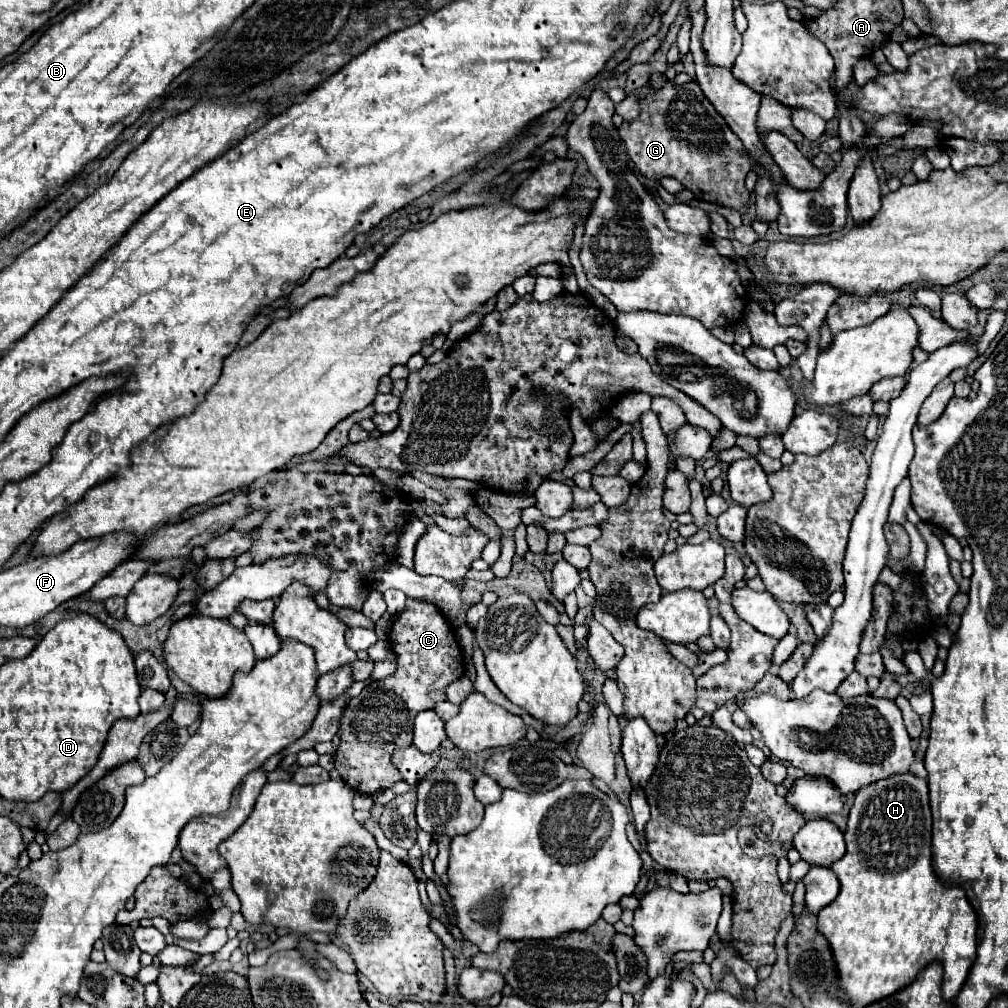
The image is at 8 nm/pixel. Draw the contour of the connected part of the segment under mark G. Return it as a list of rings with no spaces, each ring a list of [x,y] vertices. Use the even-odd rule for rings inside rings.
[[[695,81],[685,85],[665,83],[661,91],[649,91],[639,103],[641,115],[619,127],[627,153],[647,179],[673,177],[691,189],[701,201],[743,211],[749,203],[745,175],[753,169],[741,139],[727,127],[725,119],[707,101]]]

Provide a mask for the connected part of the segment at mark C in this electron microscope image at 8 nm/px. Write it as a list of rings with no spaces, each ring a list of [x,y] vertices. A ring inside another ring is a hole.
[[[407,599],[405,611],[401,611],[393,623],[389,641],[393,645],[393,651],[397,655],[397,671],[385,679],[379,679],[371,685],[367,685],[357,697],[353,697],[347,707],[343,709],[343,715],[339,719],[339,751],[335,753],[335,769],[341,773],[343,781],[349,783],[355,791],[373,795],[377,791],[389,789],[395,783],[403,781],[401,773],[391,763],[393,751],[407,747],[413,743],[413,719],[419,711],[433,709],[437,703],[445,701],[445,689],[449,683],[459,679],[465,671],[463,667],[463,651],[457,643],[455,631],[447,617],[433,605],[421,599]]]

